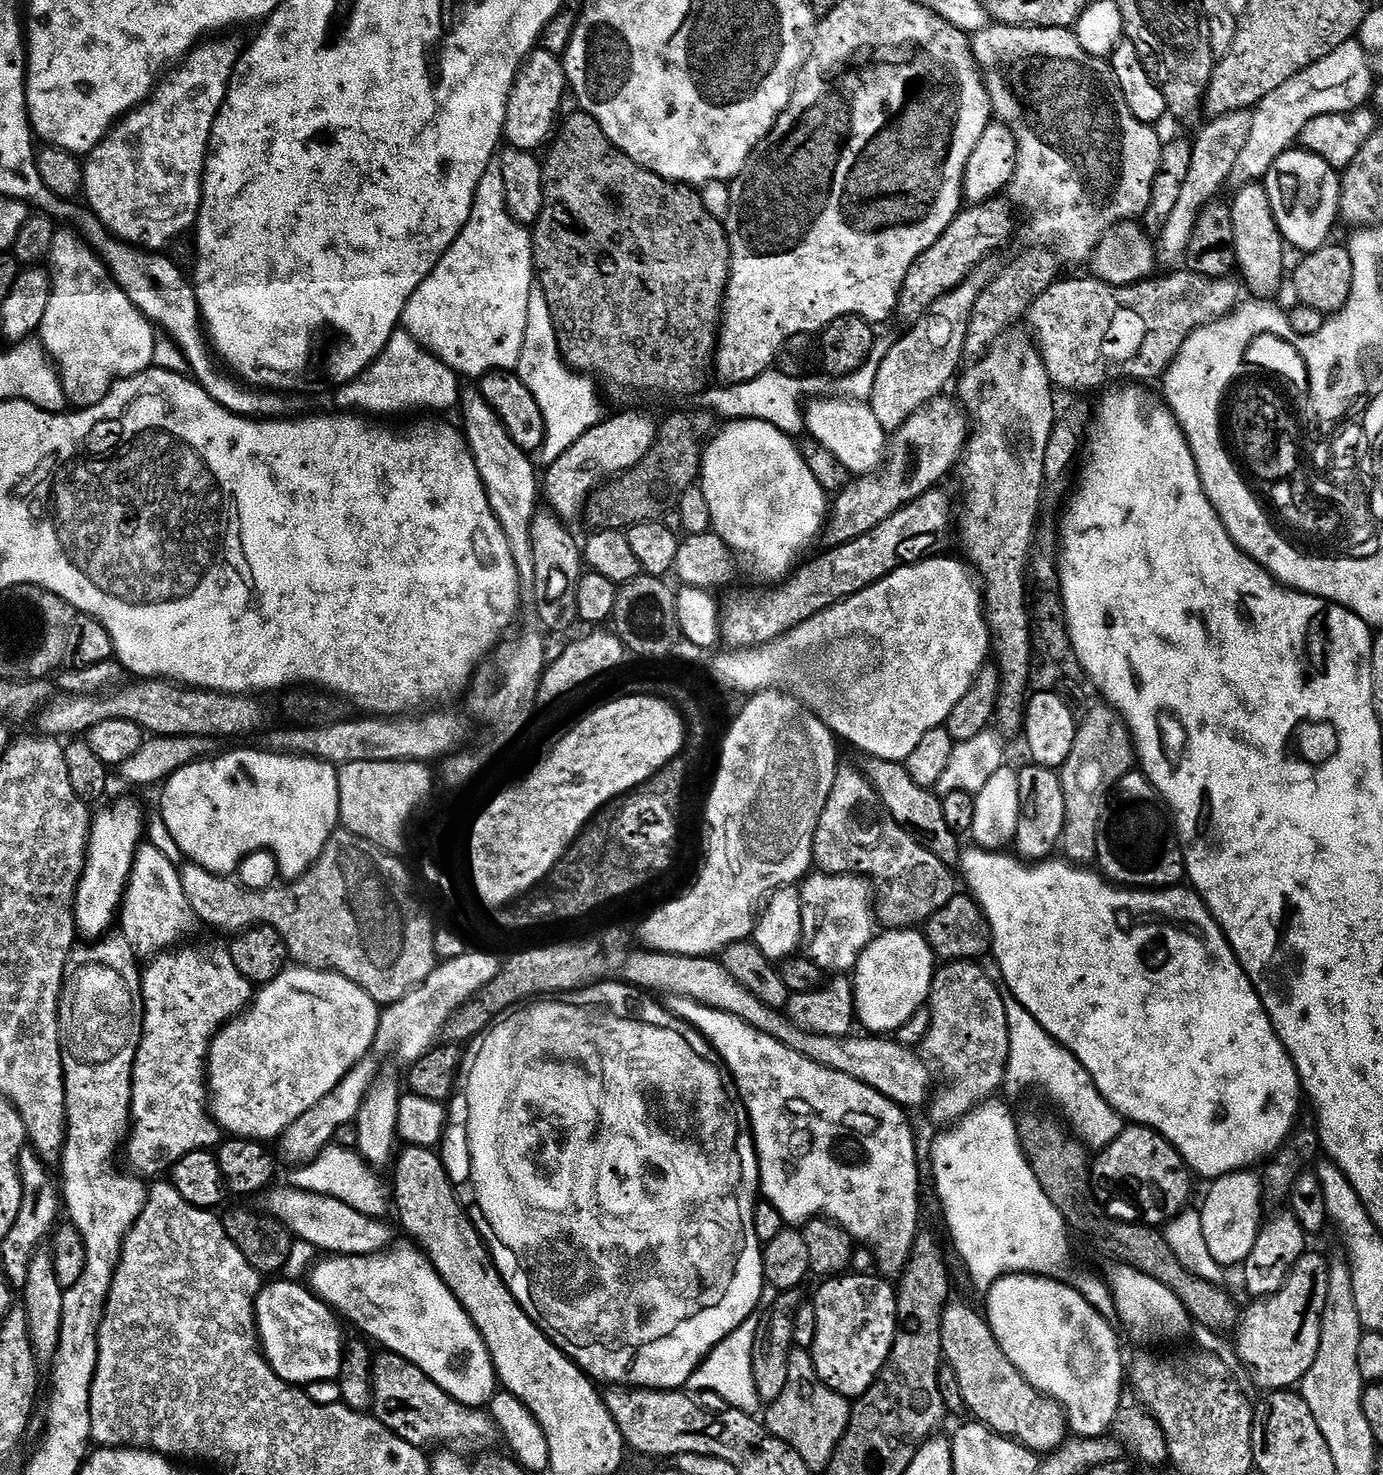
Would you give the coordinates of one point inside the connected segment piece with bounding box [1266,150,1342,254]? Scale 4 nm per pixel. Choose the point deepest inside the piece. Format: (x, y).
(1310, 233)

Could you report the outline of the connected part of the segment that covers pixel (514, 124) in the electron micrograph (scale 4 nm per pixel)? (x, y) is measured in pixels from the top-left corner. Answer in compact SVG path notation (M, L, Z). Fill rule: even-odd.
M533 50L520 67L508 99L508 123L504 125L507 143L525 150L540 150L544 143L547 145L557 131L564 92L566 96L568 91L568 76L564 72L563 59L554 53Z

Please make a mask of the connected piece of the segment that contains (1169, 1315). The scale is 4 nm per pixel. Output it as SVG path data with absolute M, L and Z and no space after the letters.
M1116 1266L1106 1276L1106 1283L1112 1290L1121 1325L1132 1331L1134 1339L1141 1340L1144 1344L1156 1344L1159 1340L1176 1340L1187 1334L1188 1324L1190 1325L1188 1309L1180 1297L1162 1282L1150 1278L1145 1272L1127 1266Z

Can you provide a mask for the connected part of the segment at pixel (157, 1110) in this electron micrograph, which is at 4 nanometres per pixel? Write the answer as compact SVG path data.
M168 950L163 954L157 955L151 961L149 968L145 967L142 972L142 983L144 985L144 1033L140 1050L136 1055L136 1062L132 1067L132 1119L134 1123L130 1128L130 1139L126 1144L128 1156L132 1159L132 1164L137 1168L135 1171L141 1177L148 1178L152 1168L156 1172L167 1173L175 1166L179 1160L186 1158L186 1154L212 1150L221 1143L222 1129L215 1119L210 1115L210 1092L206 1087L206 1061L210 1056L210 1041L230 1020L235 1020L241 1012L251 1005L254 999L254 986L242 974L238 974L238 966L230 958L227 950L221 952L176 952L180 950Z

